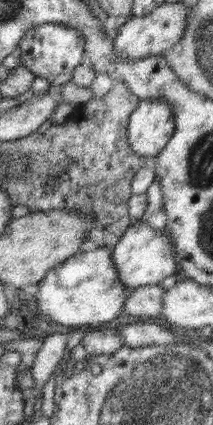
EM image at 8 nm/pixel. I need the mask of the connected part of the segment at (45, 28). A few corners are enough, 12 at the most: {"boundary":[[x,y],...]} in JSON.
{"boundary":[[39,24],[21,38],[21,64],[53,86],[84,61],[76,28]]}

